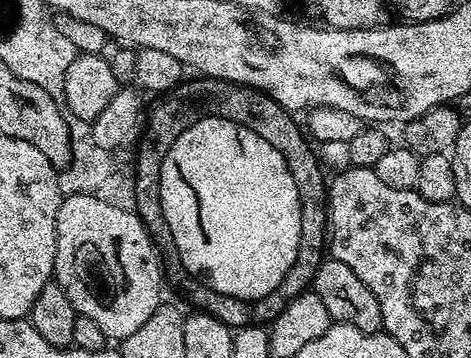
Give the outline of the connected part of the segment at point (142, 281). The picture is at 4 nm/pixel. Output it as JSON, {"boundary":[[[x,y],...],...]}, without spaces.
{"boundary":[[[72,194],[63,196],[62,206],[56,219],[56,263],[53,280],[68,295],[75,314],[92,319],[100,326],[107,339],[121,339],[132,335],[156,307],[163,304],[162,258],[154,249],[152,239],[137,213],[112,201],[94,199],[92,195]]]}

